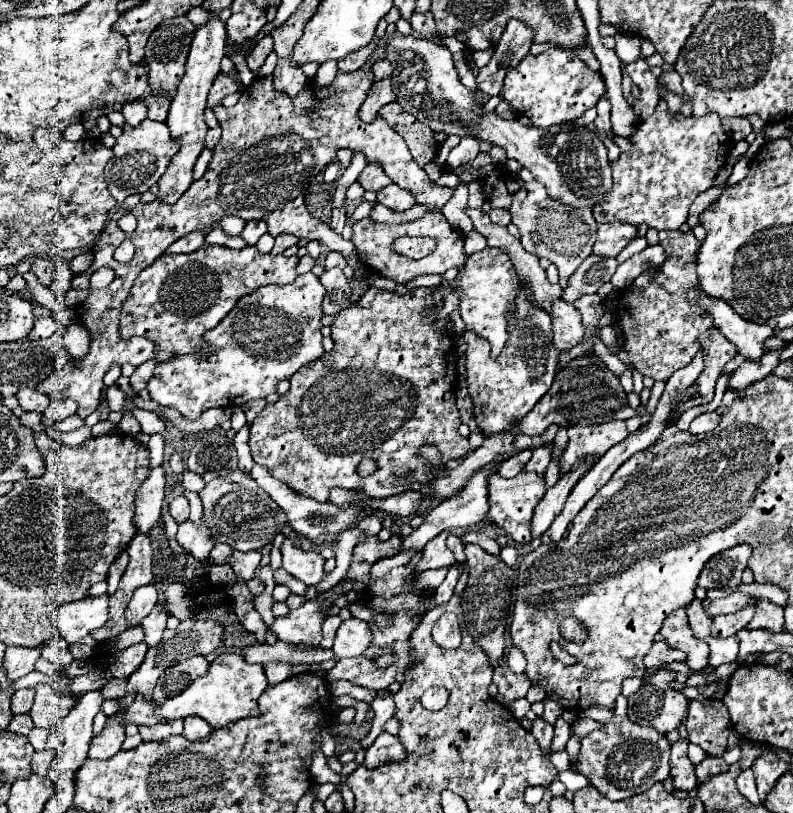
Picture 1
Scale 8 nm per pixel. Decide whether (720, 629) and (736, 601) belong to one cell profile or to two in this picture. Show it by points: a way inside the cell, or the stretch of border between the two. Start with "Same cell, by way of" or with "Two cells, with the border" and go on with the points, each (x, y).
Two cells, with the border (712, 619), (715, 616), (735, 614), (735, 612), (743, 610), (744, 607), (756, 605)

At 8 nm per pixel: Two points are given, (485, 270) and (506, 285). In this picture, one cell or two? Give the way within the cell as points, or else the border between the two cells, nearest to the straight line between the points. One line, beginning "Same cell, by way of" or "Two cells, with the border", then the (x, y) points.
Same cell, by way of (493, 287)

